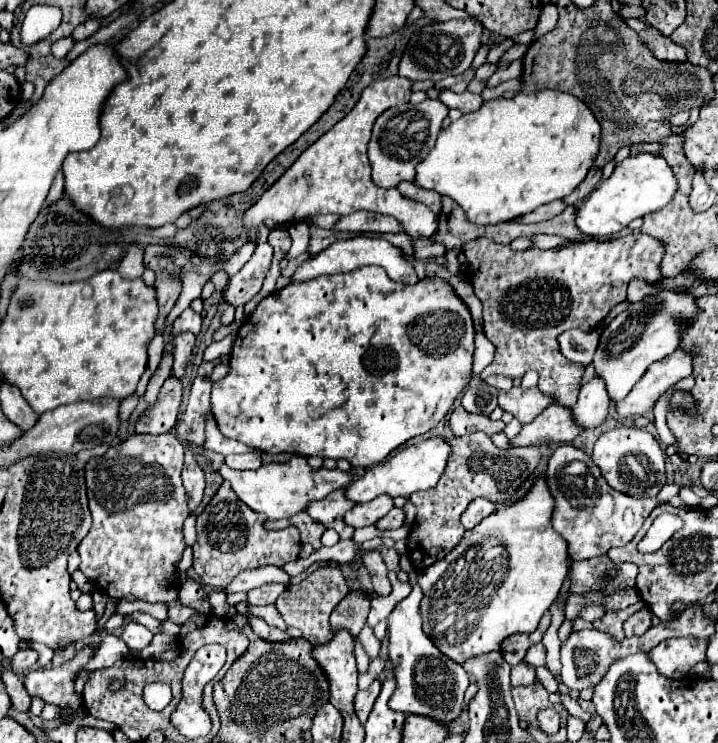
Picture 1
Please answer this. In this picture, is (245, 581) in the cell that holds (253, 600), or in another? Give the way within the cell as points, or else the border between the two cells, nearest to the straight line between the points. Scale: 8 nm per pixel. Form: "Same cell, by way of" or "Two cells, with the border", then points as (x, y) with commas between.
Two cells, with the border (247, 593), (250, 590), (257, 588), (258, 586), (263, 586), (264, 584), (280, 583), (287, 585)

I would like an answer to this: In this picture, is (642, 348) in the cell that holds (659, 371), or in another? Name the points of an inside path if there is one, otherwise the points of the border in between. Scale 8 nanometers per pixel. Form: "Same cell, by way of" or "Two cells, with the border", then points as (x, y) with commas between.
Two cells, with the border (616, 402), (623, 400), (632, 391), (632, 388), (640, 381), (640, 378), (643, 378), (643, 375), (654, 362), (667, 358), (679, 347)

